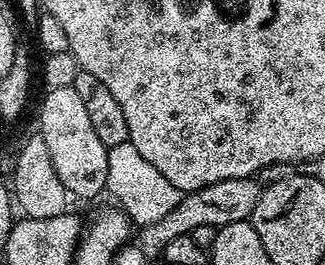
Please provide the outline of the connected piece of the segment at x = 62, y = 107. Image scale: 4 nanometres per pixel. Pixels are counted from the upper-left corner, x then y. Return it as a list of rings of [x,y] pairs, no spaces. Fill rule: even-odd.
[[[74,87],[50,89],[46,94],[39,107],[37,131],[49,149],[49,157],[53,157],[53,169],[57,169],[61,185],[65,185],[68,196],[74,198],[76,195],[79,199],[91,199],[104,194],[107,191],[108,147],[101,145],[81,97],[77,97]]]

